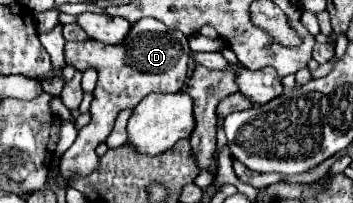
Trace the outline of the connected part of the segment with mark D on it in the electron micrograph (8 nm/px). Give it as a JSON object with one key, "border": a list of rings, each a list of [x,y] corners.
{"border":[[[142,18],[130,28],[128,36],[120,44],[102,44],[96,40],[66,42],[64,56],[66,64],[74,66],[80,72],[88,68],[96,68],[98,72],[98,84],[90,106],[92,120],[80,130],[74,144],[62,154],[60,160],[60,172],[68,186],[72,176],[88,176],[98,168],[100,156],[96,154],[96,148],[110,136],[110,126],[114,124],[120,110],[134,108],[150,92],[178,92],[184,86],[190,46],[188,38],[182,32],[170,30],[154,18]]]}

